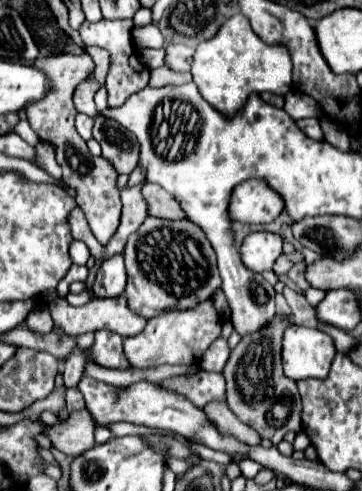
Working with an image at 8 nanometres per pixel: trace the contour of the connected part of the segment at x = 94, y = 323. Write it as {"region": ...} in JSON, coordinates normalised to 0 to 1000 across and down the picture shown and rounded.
{"region":[[[337,601],[337,605],[309,605],[309,609],[249,609],[238,621],[227,625],[199,625],[188,621],[182,609],[155,609],[144,613],[138,621],[138,637],[144,637],[144,650],[160,666],[171,666],[182,674],[182,682],[227,682],[238,674],[271,674],[271,670],[304,670],[337,686],[359,686],[359,682],[376,682],[398,670],[398,662],[409,658],[398,646],[365,637],[365,629],[354,629],[354,609]]]}

